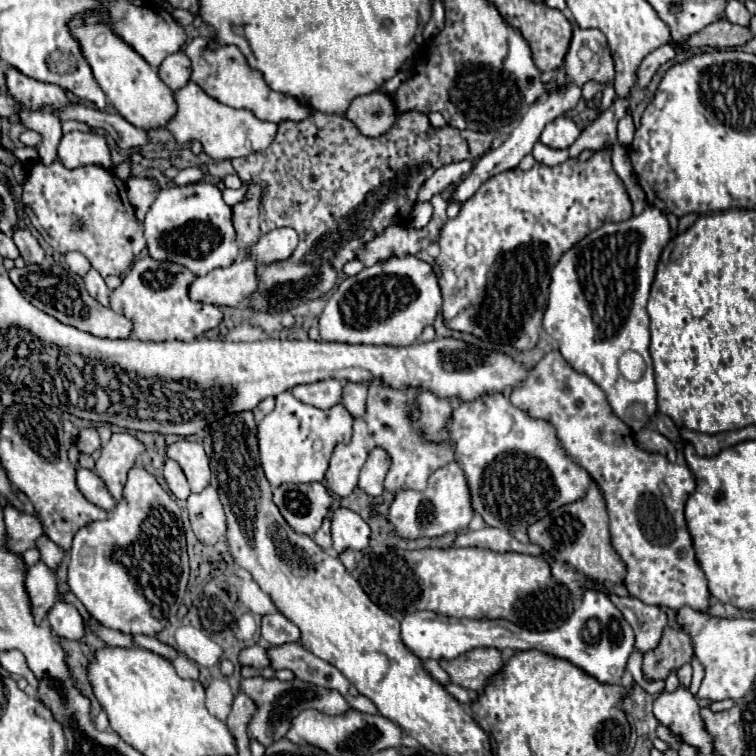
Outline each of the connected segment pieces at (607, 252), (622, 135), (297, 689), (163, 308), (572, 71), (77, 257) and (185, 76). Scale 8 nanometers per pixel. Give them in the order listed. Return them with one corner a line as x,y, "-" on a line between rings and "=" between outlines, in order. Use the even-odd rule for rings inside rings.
648,206
642,214
632,216
630,220
604,224
602,228
590,232
586,238
574,244
560,258
560,262
552,272
552,282
548,288
548,308
544,312
544,322
542,322
546,334
550,334
558,342
558,350
574,370
584,372
588,378
592,378
594,384
598,384
604,390
612,414
624,420
624,424
628,424
628,428
632,428
634,432
640,432
650,420
654,420
658,412
654,368
648,354
650,320
646,312
646,302
650,296
650,286
654,280
658,258
672,236
674,234
668,226
666,214
662,214
654,206
-
628,350
638,352
646,360
646,370
638,382
628,382
618,370
618,358
=
626,114
620,120
620,124
618,124
618,144
624,146
624,148
628,148
632,144
632,140
634,140
634,130
636,130
634,128
634,120
632,120
630,114
=
244,678
242,690
258,704
258,712
248,724
248,734
264,746
270,746
272,742
284,738
284,734
288,732
288,726
290,726
290,718
296,716
300,710
316,708
316,710
320,710
324,714
332,714
332,716
340,716
350,710
346,698
340,692
330,690
330,688
318,688
318,686
312,686
310,682
302,682
298,678
294,678
292,682
280,682
276,678
274,680
=
144,256
132,264
130,272
126,272
122,278
122,284
110,296
110,308
134,322
134,338
138,340
188,342
208,330
218,328
222,322
222,312
218,306
198,304
188,298
188,288
192,280
196,280
196,274
188,272
188,268
182,266
178,266
174,272
170,266
170,262
160,262
=
574,24
564,70
566,76
578,86
584,86
586,82
596,82
602,88
614,84
616,70
606,36
600,30
582,30
=
68,252
66,254
66,264
70,266
70,270
78,276
84,276
84,272
88,272
90,268
90,262
86,256
82,256
80,252
=
176,52
176,54
170,54
160,70
158,70
160,78
164,80
164,84
168,88
172,88
172,92
178,92
180,88
184,88
184,84
190,82
190,76
192,76
192,62
188,60
186,52

